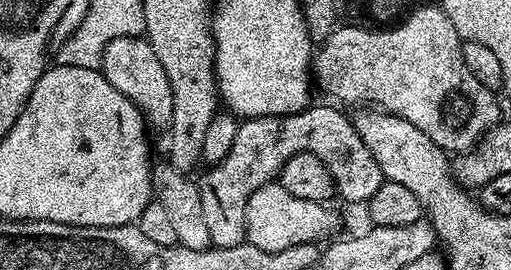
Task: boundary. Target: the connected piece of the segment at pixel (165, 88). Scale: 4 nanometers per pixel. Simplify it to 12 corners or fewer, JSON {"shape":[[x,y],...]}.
{"shape":[[123,35],[104,77],[147,123],[172,123],[172,87],[145,37]]}

